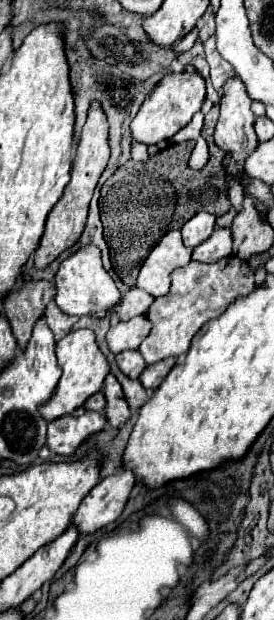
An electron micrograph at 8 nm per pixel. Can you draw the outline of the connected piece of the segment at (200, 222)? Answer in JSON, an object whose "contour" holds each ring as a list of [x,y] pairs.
{"contour":[[[205,211],[197,213],[193,219],[189,219],[183,227],[181,227],[181,233],[183,233],[183,243],[187,247],[197,247],[199,243],[203,243],[203,239],[207,239],[213,231],[215,231],[215,221],[217,217],[215,215],[209,215]]]}

